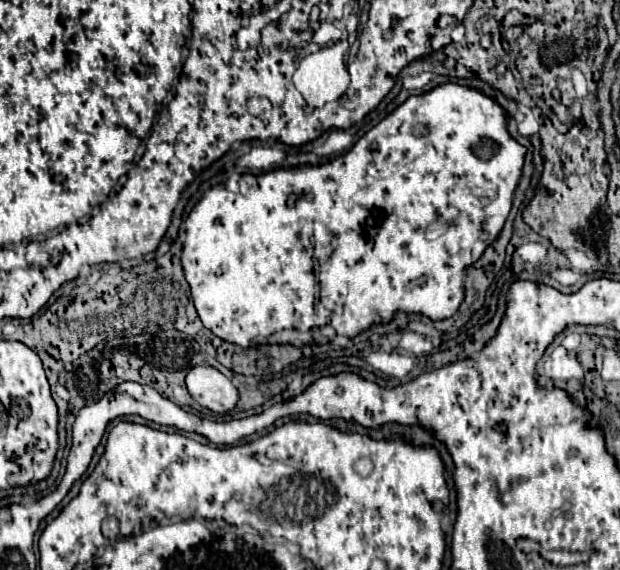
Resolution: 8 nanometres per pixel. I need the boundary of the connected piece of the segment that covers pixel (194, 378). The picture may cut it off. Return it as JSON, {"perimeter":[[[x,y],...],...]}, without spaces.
{"perimeter":[[[207,364],[191,368],[187,372],[185,384],[193,400],[215,414],[227,414],[239,402],[239,392],[233,382]]]}

